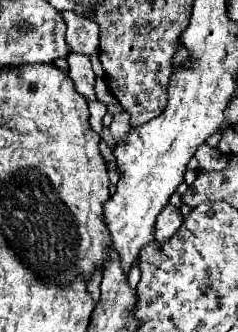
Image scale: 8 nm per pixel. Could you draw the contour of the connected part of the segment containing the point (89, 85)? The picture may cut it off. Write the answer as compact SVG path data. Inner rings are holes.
M69 54L69 76L75 82L75 88L79 94L85 96L87 102L95 102L95 74L91 68L91 58L87 54Z

